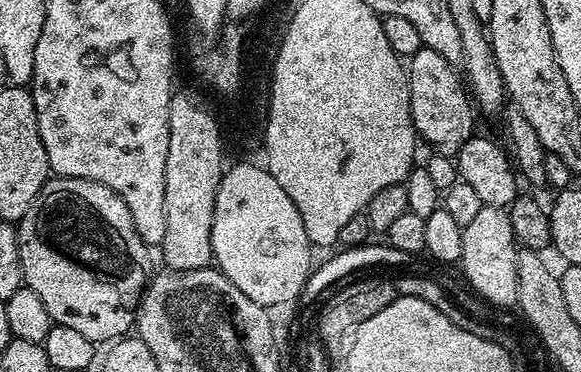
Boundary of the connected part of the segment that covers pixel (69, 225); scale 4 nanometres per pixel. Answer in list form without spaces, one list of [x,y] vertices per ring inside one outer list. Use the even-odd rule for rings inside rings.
[[[70,176],[50,178],[39,198],[31,202],[31,210],[17,224],[19,262],[23,266],[24,287],[35,290],[54,324],[71,326],[78,334],[94,342],[112,342],[124,337],[134,327],[141,293],[151,279],[149,272],[150,245],[139,238],[127,202],[115,190],[94,180]]]

